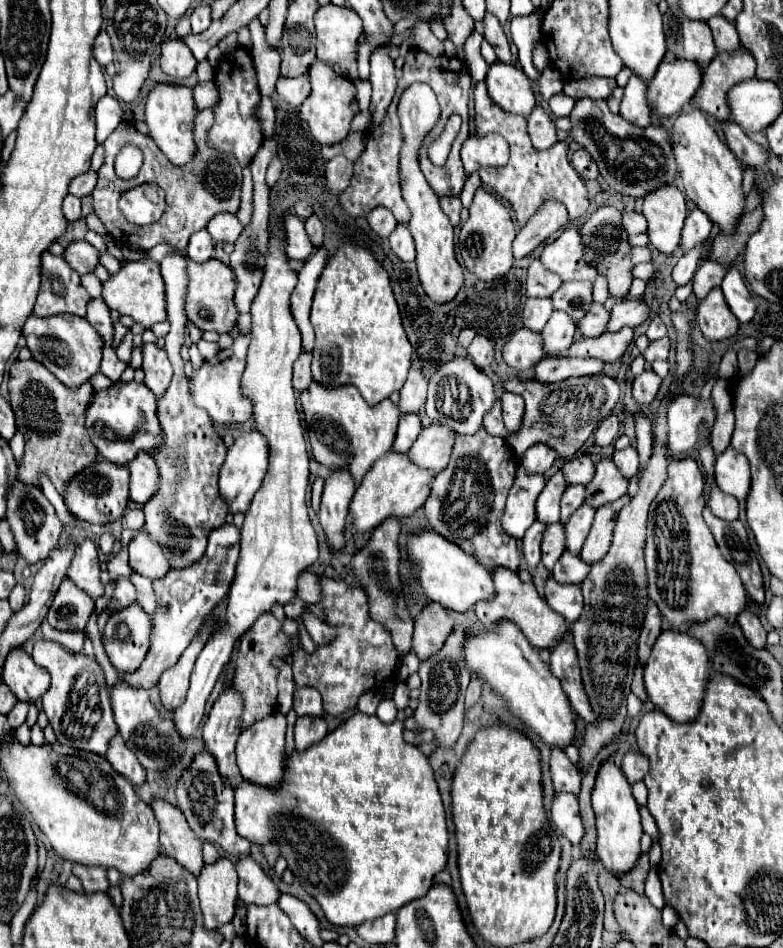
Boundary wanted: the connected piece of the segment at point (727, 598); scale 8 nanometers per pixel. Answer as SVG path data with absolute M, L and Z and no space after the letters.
M693 458L673 460L669 464L669 478L665 480L661 492L651 504L647 522L647 544L645 544L645 564L649 576L649 596L659 606L663 618L679 630L691 624L705 622L713 616L723 616L727 622L737 622L737 616L747 608L747 592L737 574L737 570L725 560L717 542L703 520L703 474Z

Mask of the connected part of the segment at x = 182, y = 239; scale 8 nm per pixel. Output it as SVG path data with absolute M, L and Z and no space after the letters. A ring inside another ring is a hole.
M201 110L195 118L195 140L197 140L197 154L193 158L191 164L187 166L175 166L171 164L163 152L155 146L155 142L149 136L143 136L141 132L135 130L135 126L131 122L121 122L111 136L105 140L105 164L99 170L99 182L93 190L93 204L95 204L95 214L99 216L99 220L105 224L107 232L121 244L127 246L137 246L137 248L153 248L161 242L167 242L179 250L187 248L189 236L201 228L207 226L207 222L219 214L219 212L229 212L229 214L237 214L239 204L241 204L241 166L239 162L233 158L233 154L227 152L217 152L215 148L211 148L211 144L207 142L207 134L213 126L213 112L211 110ZM123 144L137 144L141 148L141 152L145 154L145 162L143 168L139 172L137 178L131 180L119 180L115 176L113 170L113 160L115 154L119 152L119 148ZM145 182L157 182L159 186L163 186L163 190L167 192L167 212L163 214L159 224L149 224L149 226L137 226L131 224L119 210L119 198L123 192L131 190L133 186L145 184Z

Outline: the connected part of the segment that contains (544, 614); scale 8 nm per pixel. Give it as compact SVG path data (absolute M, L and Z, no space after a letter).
M507 568L493 570L493 582L497 588L497 596L491 602L479 602L475 606L475 614L485 628L493 630L497 626L497 622L503 622L503 620L515 622L515 626L525 634L525 638L537 650L543 650L543 648L551 650L559 640L563 640L567 636L571 626L565 622L565 618L561 618L557 612L553 612L543 598L539 598L533 582L521 582L521 578Z

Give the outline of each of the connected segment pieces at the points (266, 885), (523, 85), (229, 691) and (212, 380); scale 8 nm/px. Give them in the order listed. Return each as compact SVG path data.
M241 858L237 862L237 872L239 872L239 898L245 904L257 906L277 904L281 896L279 884L275 884L275 880L267 876L253 858Z
M493 62L487 70L487 88L493 102L509 112L527 118L535 106L535 92L523 70L503 62Z
M227 686L217 702L211 708L211 714L203 726L203 744L205 750L215 758L221 778L231 786L237 788L243 778L239 774L235 762L235 744L239 738L239 718L243 712L243 700L231 686Z
M249 334L237 336L235 344L227 350L221 350L213 360L207 360L199 370L193 372L193 380L189 384L189 394L193 402L207 410L209 418L219 424L243 424L251 420L251 406L247 406L247 400L241 396L239 382L241 374L245 370L245 356L249 346Z

